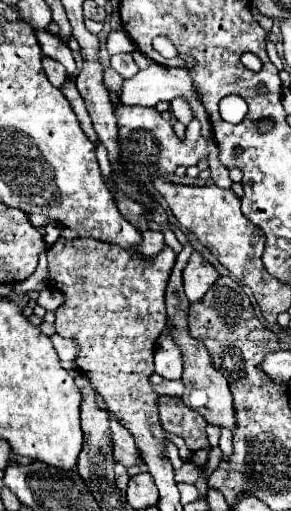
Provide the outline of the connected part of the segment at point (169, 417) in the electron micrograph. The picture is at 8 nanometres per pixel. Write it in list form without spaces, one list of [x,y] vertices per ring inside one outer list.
[[[159,397],[157,407],[165,431],[183,437],[191,453],[209,447],[205,433],[207,421],[197,411],[185,407],[185,403],[179,397]]]

